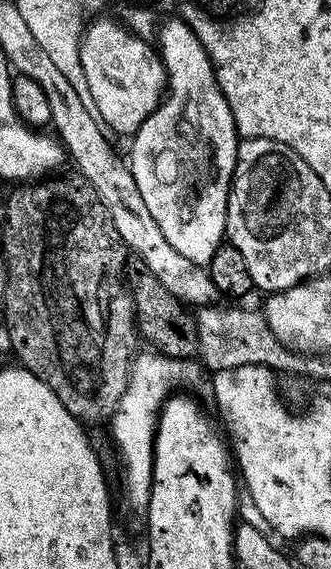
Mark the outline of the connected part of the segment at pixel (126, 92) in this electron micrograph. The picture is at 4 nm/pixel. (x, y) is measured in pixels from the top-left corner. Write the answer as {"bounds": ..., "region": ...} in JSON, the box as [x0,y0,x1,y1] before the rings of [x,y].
{"bounds":[80,19,168,134],"region":[[[117,19],[93,20],[85,25],[80,46],[81,65],[92,90],[93,111],[111,133],[133,134],[162,103],[168,88],[166,67],[149,39],[137,36]]]}

